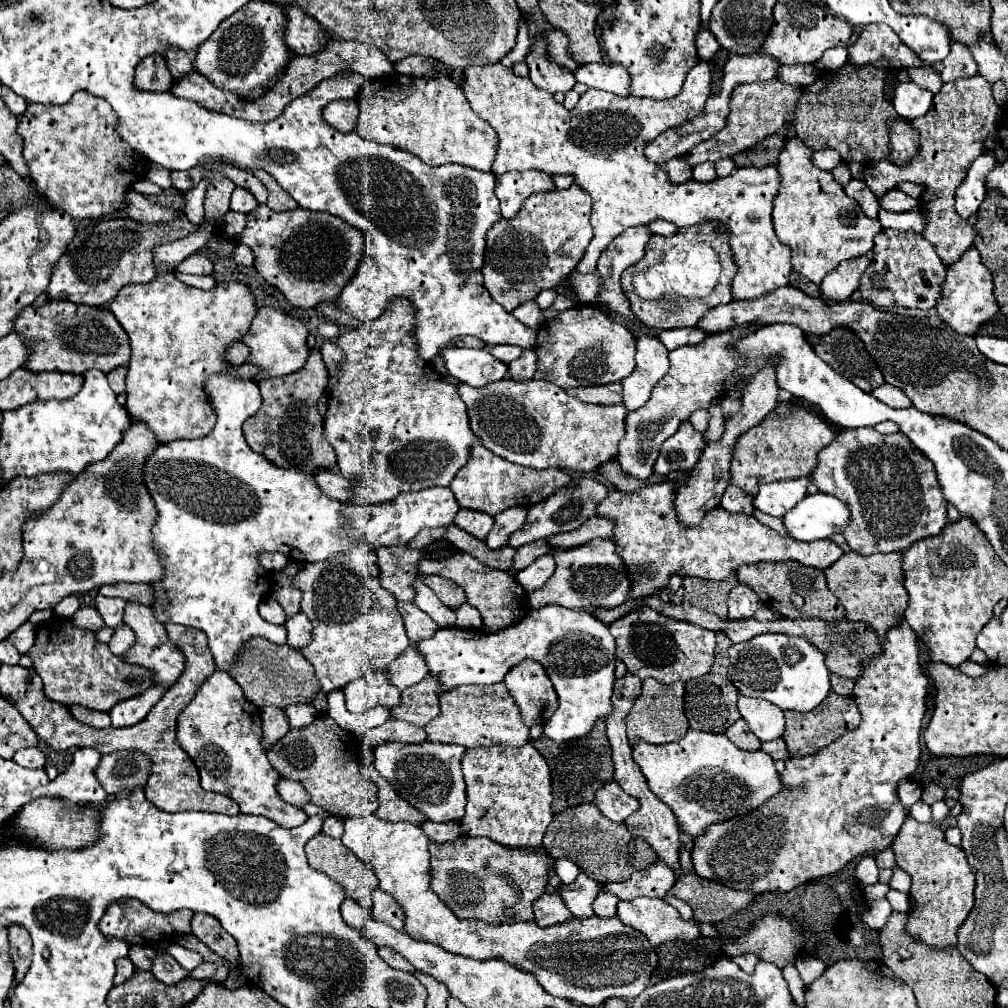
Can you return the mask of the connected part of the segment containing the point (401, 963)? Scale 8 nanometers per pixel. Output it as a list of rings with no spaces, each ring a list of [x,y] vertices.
[[[380,947],[378,949],[378,955],[390,965],[390,967],[396,967],[396,969],[402,969],[402,971],[414,971],[414,967],[398,953],[398,951],[394,951],[394,949],[390,949],[390,947]]]

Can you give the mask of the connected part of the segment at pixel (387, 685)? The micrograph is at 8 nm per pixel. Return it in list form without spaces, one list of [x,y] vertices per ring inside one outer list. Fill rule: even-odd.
[[[376,671],[352,681],[344,689],[346,707],[350,713],[364,713],[372,707],[386,705],[396,707],[400,703],[400,691],[388,681],[386,671]]]

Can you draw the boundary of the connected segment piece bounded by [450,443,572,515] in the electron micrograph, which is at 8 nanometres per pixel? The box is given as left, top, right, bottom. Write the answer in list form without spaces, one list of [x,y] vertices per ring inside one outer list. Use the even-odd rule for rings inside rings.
[[[474,443],[474,447],[470,447],[470,459],[466,467],[462,467],[462,471],[458,471],[458,475],[452,479],[450,489],[454,491],[460,507],[484,511],[488,515],[498,515],[500,511],[512,505],[522,505],[522,507],[536,505],[542,499],[548,499],[550,495],[554,495],[558,489],[568,487],[570,481],[572,481],[570,475],[564,473],[562,469],[552,467],[552,469],[534,471],[532,467],[514,465],[494,455],[492,451],[486,451],[486,447],[482,447],[480,443]]]

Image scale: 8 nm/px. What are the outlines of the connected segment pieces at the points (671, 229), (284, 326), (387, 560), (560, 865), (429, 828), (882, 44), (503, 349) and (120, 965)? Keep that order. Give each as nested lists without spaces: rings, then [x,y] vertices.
[[[664,219],[650,223],[650,229],[652,229],[656,235],[664,235],[664,237],[670,237],[670,235],[674,235],[674,233],[678,231],[678,227],[676,227],[674,223],[664,221]]]
[[[260,307],[248,333],[242,337],[242,343],[248,345],[248,349],[250,349],[246,363],[260,367],[256,381],[278,377],[278,375],[288,375],[288,373],[302,369],[308,359],[308,353],[310,353],[310,349],[306,347],[306,337],[308,337],[308,329],[302,321],[298,321],[282,311],[276,311],[272,307]]]
[[[380,547],[378,565],[380,565],[380,583],[388,589],[398,601],[414,601],[412,583],[418,577],[416,565],[420,551],[408,547]]]
[[[556,859],[554,861],[554,873],[562,879],[562,883],[574,883],[580,869],[578,869],[578,865],[574,865],[568,859]]]
[[[424,821],[420,825],[420,829],[428,835],[430,841],[438,841],[438,843],[446,843],[446,841],[454,841],[458,839],[458,823],[450,821],[450,823],[430,823]]]
[[[872,23],[866,25],[860,33],[860,39],[848,49],[850,61],[856,65],[872,63],[876,67],[884,69],[904,69],[904,67],[932,67],[940,71],[940,62],[928,63],[918,59],[914,51],[910,51],[898,35],[882,25],[882,23]]]
[[[494,345],[490,349],[490,353],[500,359],[502,363],[510,363],[512,359],[516,359],[520,353],[522,353],[522,347],[516,347],[516,345]]]
[[[128,957],[118,959],[118,963],[116,963],[116,977],[114,977],[114,985],[120,985],[120,983],[124,983],[126,979],[130,979],[130,977],[134,975],[134,971],[136,971],[136,967],[132,965],[132,961],[130,961]]]

